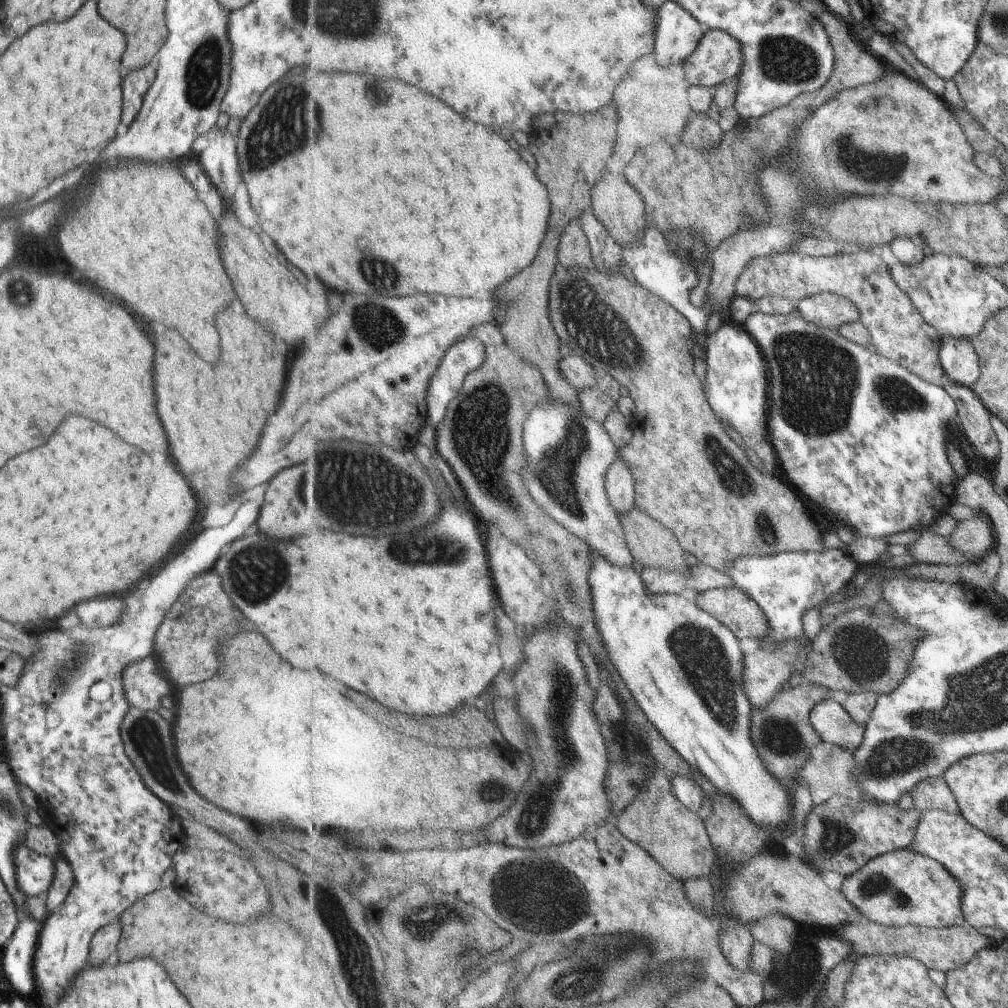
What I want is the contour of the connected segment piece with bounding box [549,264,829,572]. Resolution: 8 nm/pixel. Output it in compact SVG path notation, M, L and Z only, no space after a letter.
M558 264L553 273L550 286L549 308L554 330L560 336L560 340L564 341L576 354L590 361L597 370L604 370L612 375L619 384L628 389L629 396L634 401L638 429L632 432L632 436L625 446L617 448L615 456L618 461L626 462L632 470L636 484L636 508L665 525L667 530L683 544L685 550L698 559L699 563L713 567L721 572L731 565L731 560L737 560L739 556L745 556L745 554L764 557L779 553L823 553L829 550L823 544L819 524L813 520L811 513L809 513L810 511L805 508L803 497L799 492L775 468L773 468L771 473L767 474L767 472L761 472L757 466L753 466L743 448L739 447L739 444L727 434L727 430L723 428L723 424L719 422L715 412L711 410L711 406L709 406L707 398L705 398L703 386L701 386L701 382L699 382L699 378L695 374L695 358L691 354L692 339L695 334L693 333L693 328L691 328L691 322L667 301L640 285L630 273L628 275L623 274L623 276L621 274L623 273L619 275L604 275L598 271L596 266L593 271L587 271L586 269L568 269Z

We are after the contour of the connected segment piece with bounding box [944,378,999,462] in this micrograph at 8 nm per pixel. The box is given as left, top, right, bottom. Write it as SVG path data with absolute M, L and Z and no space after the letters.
M951 378L947 379L944 387L959 404L962 435L969 440L972 450L975 450L977 456L981 458L997 462L999 447L991 425L989 425L988 410L969 387L958 385Z

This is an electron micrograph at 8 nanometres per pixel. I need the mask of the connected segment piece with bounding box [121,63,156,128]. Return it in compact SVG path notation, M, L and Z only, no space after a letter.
M149 63L143 68L127 73L122 79L121 88L123 100L121 100L121 124L128 128L135 121L140 109L142 98L155 80L156 65Z

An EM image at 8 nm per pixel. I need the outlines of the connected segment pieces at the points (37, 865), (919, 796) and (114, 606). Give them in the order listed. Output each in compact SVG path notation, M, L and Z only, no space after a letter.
M18 841L12 861L16 868L16 883L26 898L40 898L49 890L54 877L54 860L51 856L38 855Z
M944 776L919 783L913 789L912 799L913 806L920 811L941 809L947 812L961 813L959 803Z
M119 596L81 602L77 606L80 623L87 626L95 624L97 627L110 627L120 620L124 611L123 602L123 598Z

